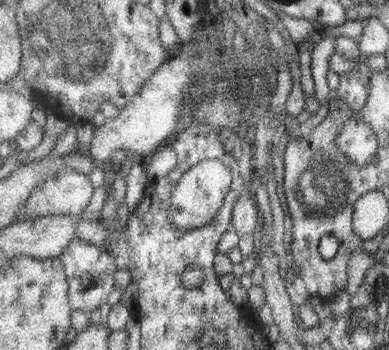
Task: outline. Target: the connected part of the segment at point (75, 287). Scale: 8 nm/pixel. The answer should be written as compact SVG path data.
M77 237L58 258L64 262L68 274L72 309L94 314L98 307L107 303L111 291L115 289L115 273L118 269L116 257L103 247L84 242Z

